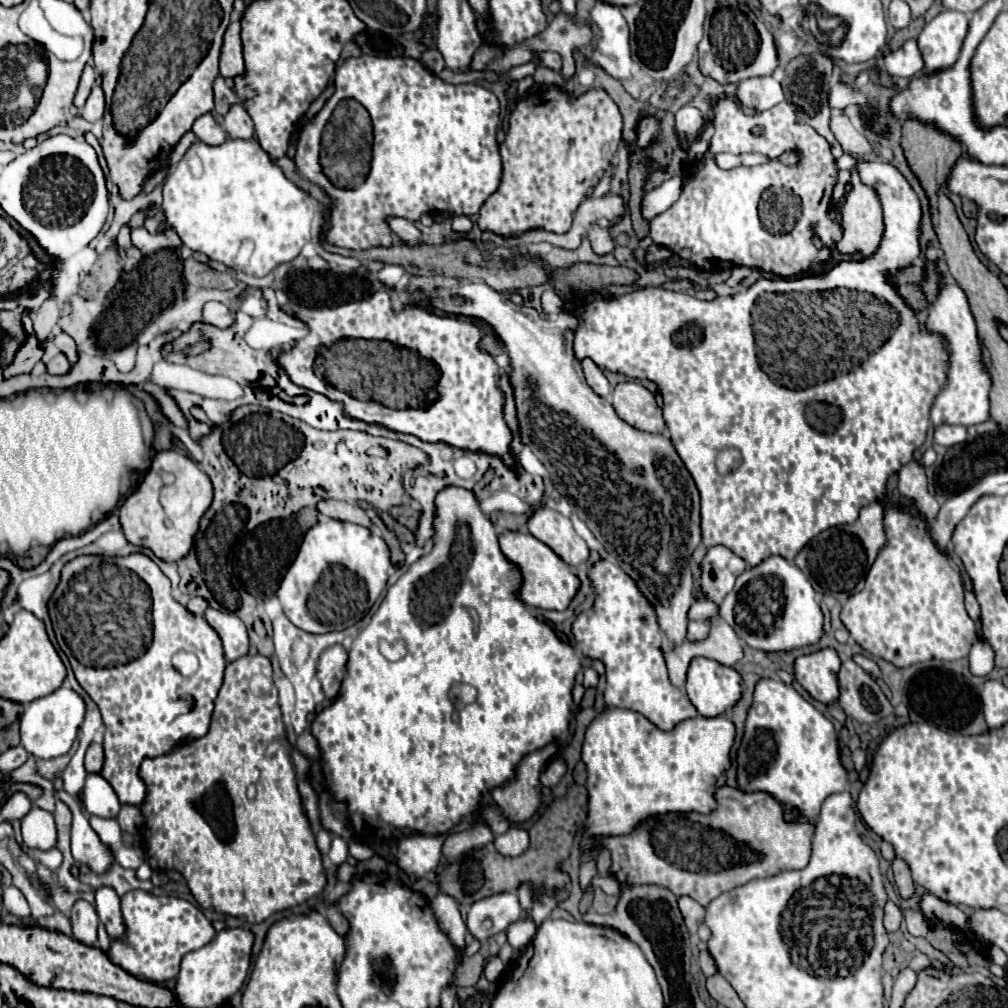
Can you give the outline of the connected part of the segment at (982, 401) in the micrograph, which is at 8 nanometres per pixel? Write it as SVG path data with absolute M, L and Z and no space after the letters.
M948 278L940 282L938 298L930 304L930 312L926 318L926 328L928 332L936 332L944 338L946 348L948 348L948 380L944 388L936 394L936 400L930 408L930 420L934 426L940 424L960 424L960 426L974 426L980 422L988 420L988 392L992 386L992 380L988 372L984 370L980 362L980 342L976 334L976 324L966 300L966 294L962 288Z

